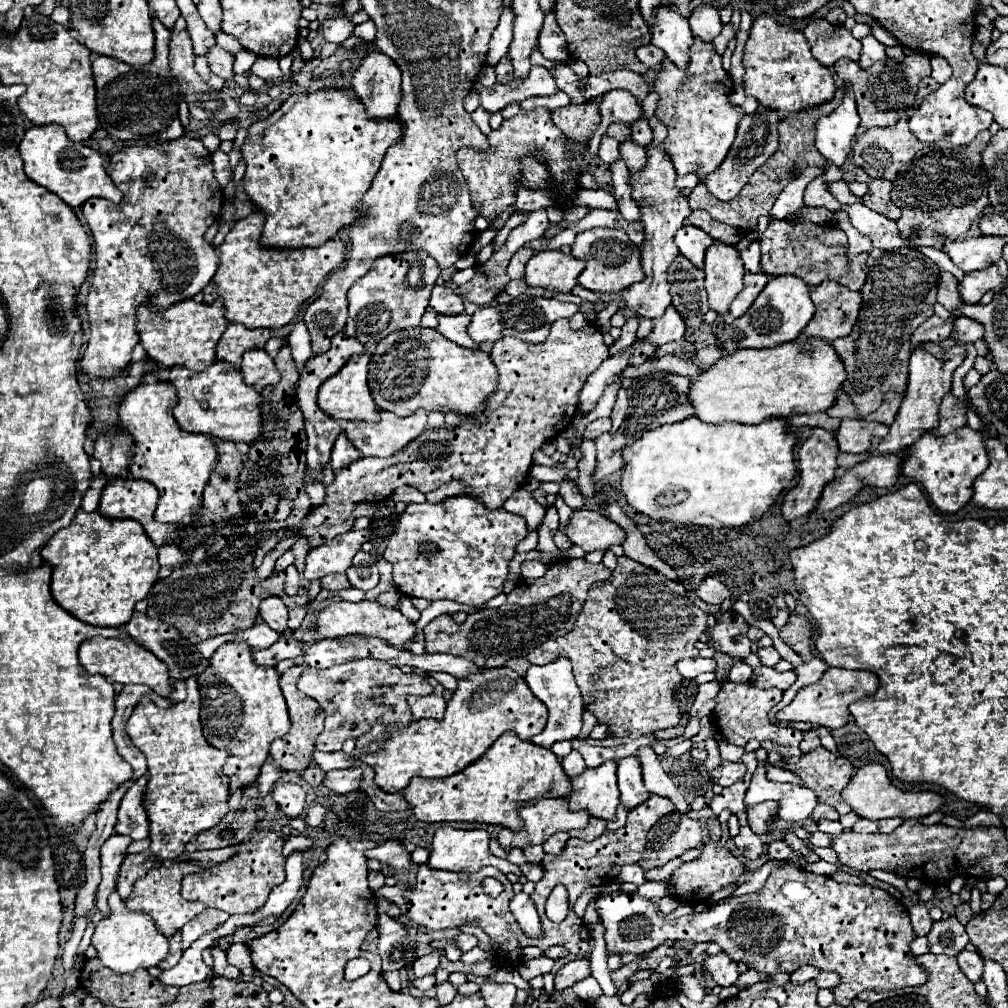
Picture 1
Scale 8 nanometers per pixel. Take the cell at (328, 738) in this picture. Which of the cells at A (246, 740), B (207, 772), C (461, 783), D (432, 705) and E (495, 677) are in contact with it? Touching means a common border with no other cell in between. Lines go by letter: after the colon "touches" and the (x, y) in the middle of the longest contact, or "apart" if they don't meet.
A: apart
B: apart
C: apart
D: touches (418, 695)
E: touches (386, 724)

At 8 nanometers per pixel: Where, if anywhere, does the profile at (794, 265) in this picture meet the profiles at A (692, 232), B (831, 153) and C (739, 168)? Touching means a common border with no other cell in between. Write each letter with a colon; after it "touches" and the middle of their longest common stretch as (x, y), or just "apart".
A: apart
B: apart
C: apart

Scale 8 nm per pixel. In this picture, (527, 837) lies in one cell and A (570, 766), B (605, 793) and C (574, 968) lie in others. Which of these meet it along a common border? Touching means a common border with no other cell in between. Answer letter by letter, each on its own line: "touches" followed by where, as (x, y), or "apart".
A: apart
B: touches (577, 811)
C: apart

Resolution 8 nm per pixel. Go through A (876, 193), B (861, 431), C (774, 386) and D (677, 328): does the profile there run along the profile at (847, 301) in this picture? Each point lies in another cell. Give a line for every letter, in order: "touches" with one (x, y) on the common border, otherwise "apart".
A: apart
B: apart
C: touches (818, 337)
D: apart

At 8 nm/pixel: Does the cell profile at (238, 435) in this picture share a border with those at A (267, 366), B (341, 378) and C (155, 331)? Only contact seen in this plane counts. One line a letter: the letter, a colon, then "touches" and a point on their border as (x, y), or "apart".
A: touches (248, 383)
B: apart
C: touches (193, 370)

